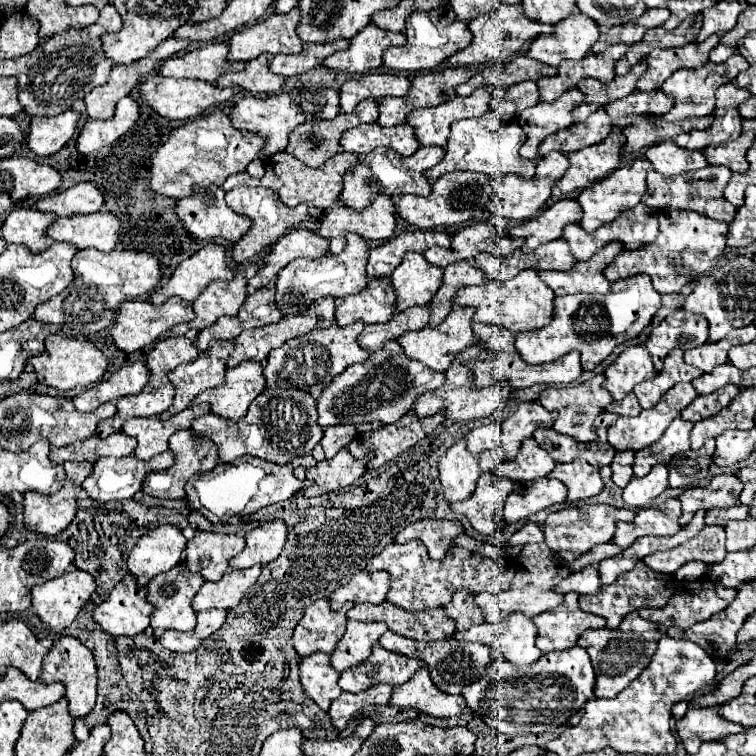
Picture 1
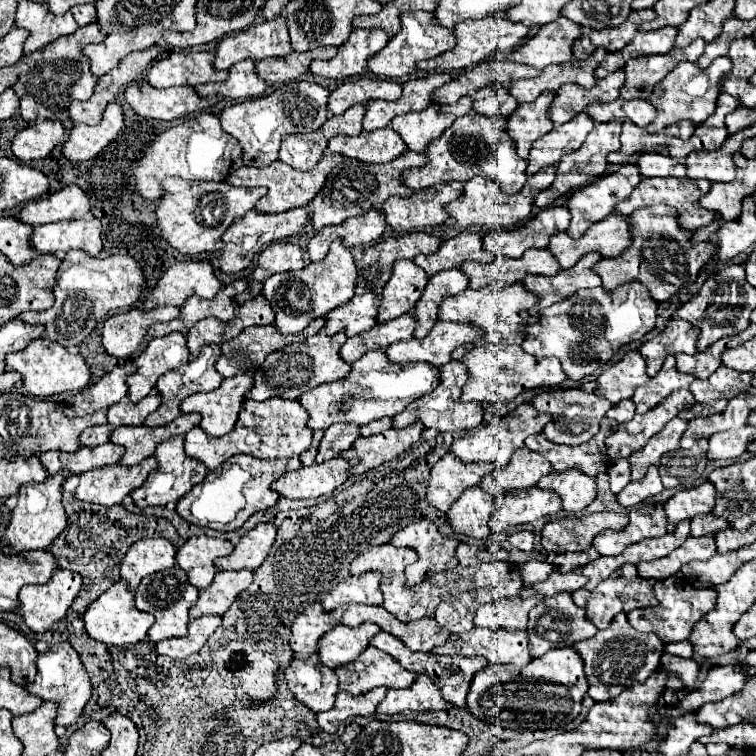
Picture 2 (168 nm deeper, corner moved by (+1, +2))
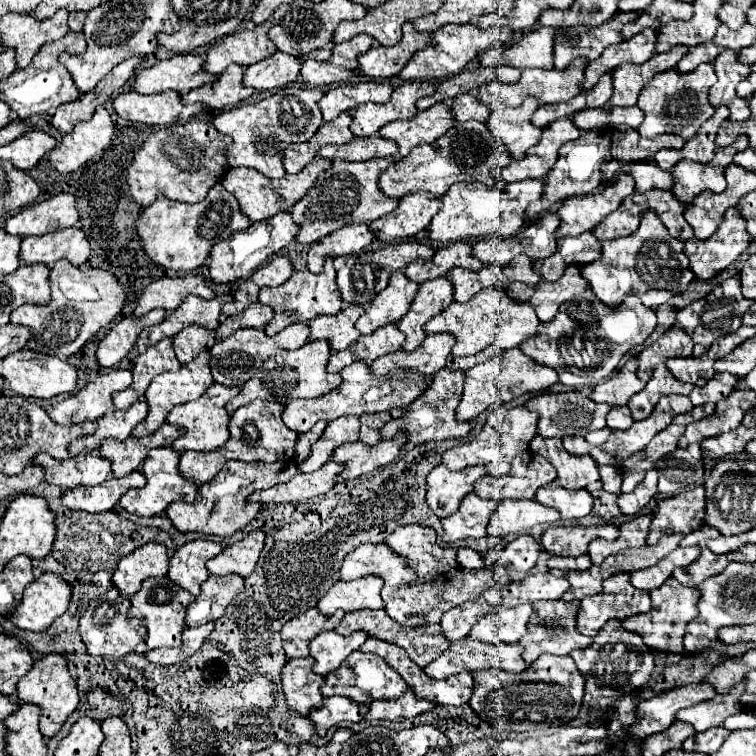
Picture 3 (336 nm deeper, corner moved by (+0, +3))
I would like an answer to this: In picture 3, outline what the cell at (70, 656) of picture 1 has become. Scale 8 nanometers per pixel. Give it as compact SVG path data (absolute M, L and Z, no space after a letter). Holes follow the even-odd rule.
M43 655L41 659L37 659L33 663L31 671L19 679L17 697L21 699L21 703L31 703L31 705L37 705L41 709L39 729L41 729L43 737L57 735L57 731L63 727L63 723L77 709L77 703L79 703L77 685L75 685L75 679L71 679L71 675L67 673L65 657Z

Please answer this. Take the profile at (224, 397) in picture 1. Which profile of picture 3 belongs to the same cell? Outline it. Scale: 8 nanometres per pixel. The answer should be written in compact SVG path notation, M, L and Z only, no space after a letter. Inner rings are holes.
M213 383L199 399L171 409L167 415L167 423L185 429L185 433L171 445L171 449L175 449L177 453L185 453L185 451L215 451L223 447L225 441L229 439L229 429L227 429L229 415L225 411L225 403L233 399L237 393L239 389L227 389L223 385Z

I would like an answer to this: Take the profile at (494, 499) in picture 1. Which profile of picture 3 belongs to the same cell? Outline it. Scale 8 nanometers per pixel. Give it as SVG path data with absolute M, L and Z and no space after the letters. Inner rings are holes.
M469 493L465 501L461 503L459 511L441 521L445 529L443 541L455 543L455 541L463 541L469 537L475 537L475 539L485 537L487 521L491 513L495 511L495 507L497 507L495 501L485 501L485 499L479 499L475 493Z

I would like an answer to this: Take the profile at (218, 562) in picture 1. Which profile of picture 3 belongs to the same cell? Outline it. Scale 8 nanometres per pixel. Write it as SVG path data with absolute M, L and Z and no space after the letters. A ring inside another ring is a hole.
M195 539L179 547L173 557L169 559L169 579L189 591L191 595L197 595L201 591L201 583L209 577L209 571L205 563L219 555L223 547L211 539Z

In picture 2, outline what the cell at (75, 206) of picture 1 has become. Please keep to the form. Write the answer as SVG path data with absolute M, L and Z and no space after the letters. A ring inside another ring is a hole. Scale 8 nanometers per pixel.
M66 186L54 194L42 196L24 204L20 220L32 226L60 222L60 220L80 220L90 216L90 200L80 186Z

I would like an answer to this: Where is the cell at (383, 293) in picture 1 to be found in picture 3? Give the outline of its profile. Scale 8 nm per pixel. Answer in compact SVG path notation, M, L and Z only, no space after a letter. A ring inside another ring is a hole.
M351 305L337 315L315 317L309 321L309 341L327 341L333 351L343 351L359 339L355 321L363 315L361 305Z

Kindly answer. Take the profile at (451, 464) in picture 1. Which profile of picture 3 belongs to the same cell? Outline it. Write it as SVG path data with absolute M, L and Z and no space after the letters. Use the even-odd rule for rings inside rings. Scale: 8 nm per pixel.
M443 463L437 465L427 475L427 505L429 509L439 517L445 519L453 515L463 497L473 491L473 485L477 479L481 479L487 473L481 465L467 467L463 471L449 471Z

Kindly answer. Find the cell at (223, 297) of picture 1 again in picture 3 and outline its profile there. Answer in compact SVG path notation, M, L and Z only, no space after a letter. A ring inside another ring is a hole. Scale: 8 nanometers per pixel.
M187 297L187 301L183 301L183 305L171 313L183 325L183 329L189 325L215 329L219 325L221 303L223 303L221 297L211 301L203 301L201 297Z

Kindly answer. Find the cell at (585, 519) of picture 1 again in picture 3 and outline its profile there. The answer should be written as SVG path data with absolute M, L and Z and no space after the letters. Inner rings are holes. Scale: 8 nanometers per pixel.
M551 525L541 541L543 547L551 553L551 555L559 555L559 557L579 557L583 553L587 553L587 545L601 537L607 541L613 541L619 535L619 529L615 525L591 525L591 527L557 527Z

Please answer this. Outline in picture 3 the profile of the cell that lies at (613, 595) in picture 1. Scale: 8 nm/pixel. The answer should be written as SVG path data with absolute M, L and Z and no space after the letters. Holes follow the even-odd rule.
M617 573L603 581L603 591L581 601L577 613L577 631L581 635L597 635L609 619L627 619L651 609L649 593L629 583L629 573Z

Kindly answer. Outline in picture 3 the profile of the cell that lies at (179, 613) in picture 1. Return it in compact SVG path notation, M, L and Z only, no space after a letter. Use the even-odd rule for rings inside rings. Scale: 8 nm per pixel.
M157 577L149 579L141 585L139 593L131 597L131 609L127 617L139 617L143 619L147 627L147 637L149 637L149 649L159 649L159 647L179 647L181 645L181 631L183 631L183 619L185 619L185 609L189 603L193 603L195 597L187 593L185 589L179 589L169 577Z

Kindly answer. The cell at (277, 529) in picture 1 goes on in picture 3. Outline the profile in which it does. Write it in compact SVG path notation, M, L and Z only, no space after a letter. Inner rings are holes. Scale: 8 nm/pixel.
M261 529L251 531L245 539L225 547L223 553L207 561L209 573L219 575L219 577L231 575L231 573L247 577L255 569L255 563L263 549L263 541L265 541L265 535Z

